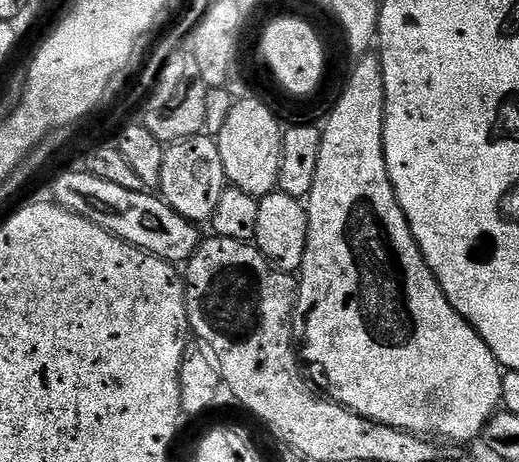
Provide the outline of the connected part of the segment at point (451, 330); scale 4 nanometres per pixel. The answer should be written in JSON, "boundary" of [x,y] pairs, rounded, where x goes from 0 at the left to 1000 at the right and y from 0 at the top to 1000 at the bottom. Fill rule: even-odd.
{"boundary":[[[705,117],[686,132],[680,158],[634,251],[634,262],[622,268],[618,290],[618,323],[615,325],[615,359],[607,368],[607,394],[592,426],[595,461],[595,504],[592,506],[592,541],[584,550],[576,613],[572,619],[570,682],[576,686],[576,771],[590,790],[605,788],[626,812],[630,829],[642,838],[640,864],[676,892],[690,892],[721,909],[724,918],[744,918],[778,935],[798,935],[802,944],[875,952],[881,961],[896,961],[933,937],[938,913],[967,881],[965,816],[969,799],[963,784],[946,766],[938,740],[902,697],[888,686],[861,654],[861,636],[846,619],[830,576],[815,558],[800,515],[792,506],[792,489],[761,429],[761,411],[753,403],[753,385],[746,377],[742,318],[738,316],[738,281],[742,279],[742,180],[734,126],[726,117]]]}

